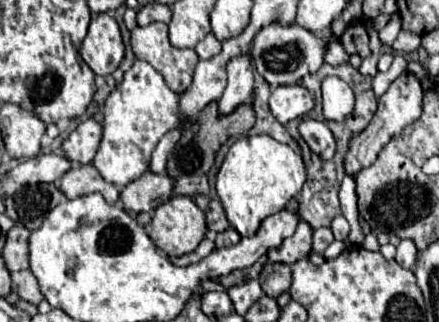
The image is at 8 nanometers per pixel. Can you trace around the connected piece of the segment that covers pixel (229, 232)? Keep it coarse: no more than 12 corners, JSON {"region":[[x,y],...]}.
{"region":[[234,229],[218,233],[216,247],[232,245],[240,239]]}

